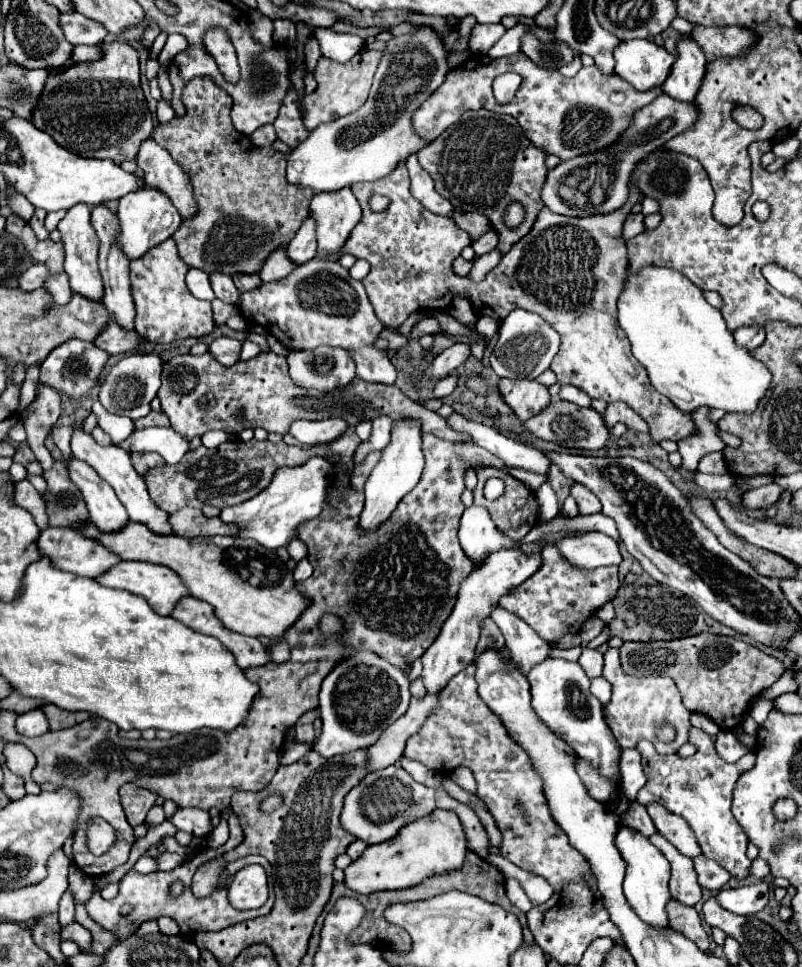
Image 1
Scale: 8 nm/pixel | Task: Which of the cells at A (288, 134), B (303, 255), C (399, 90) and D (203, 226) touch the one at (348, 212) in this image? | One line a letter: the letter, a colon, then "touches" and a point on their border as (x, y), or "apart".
A: apart
B: touches (315, 234)
C: touches (333, 190)
D: touches (309, 204)

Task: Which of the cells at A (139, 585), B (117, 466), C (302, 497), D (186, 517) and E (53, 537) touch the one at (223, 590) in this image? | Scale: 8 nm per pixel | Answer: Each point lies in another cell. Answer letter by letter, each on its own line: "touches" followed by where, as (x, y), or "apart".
A: touches (164, 566)
B: touches (150, 529)
C: touches (256, 542)
D: touches (203, 536)
E: touches (101, 543)

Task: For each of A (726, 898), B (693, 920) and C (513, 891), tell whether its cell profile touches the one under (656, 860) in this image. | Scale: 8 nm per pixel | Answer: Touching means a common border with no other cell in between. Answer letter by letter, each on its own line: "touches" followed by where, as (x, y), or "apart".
A: apart
B: touches (667, 912)
C: apart

